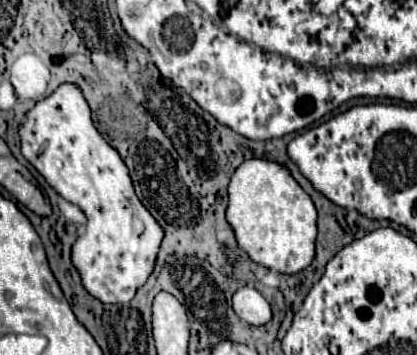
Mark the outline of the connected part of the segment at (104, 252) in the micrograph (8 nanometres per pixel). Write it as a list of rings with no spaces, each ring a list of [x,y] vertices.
[[[60,85],[50,97],[38,101],[28,113],[26,119],[20,123],[20,151],[28,163],[46,179],[46,183],[62,195],[66,201],[78,205],[86,215],[86,229],[80,239],[72,245],[72,263],[80,273],[84,289],[102,303],[128,303],[136,289],[146,283],[150,277],[156,255],[164,237],[162,227],[154,221],[154,217],[146,211],[146,207],[138,201],[130,173],[120,159],[118,151],[112,149],[106,139],[96,131],[90,107],[76,85]]]

